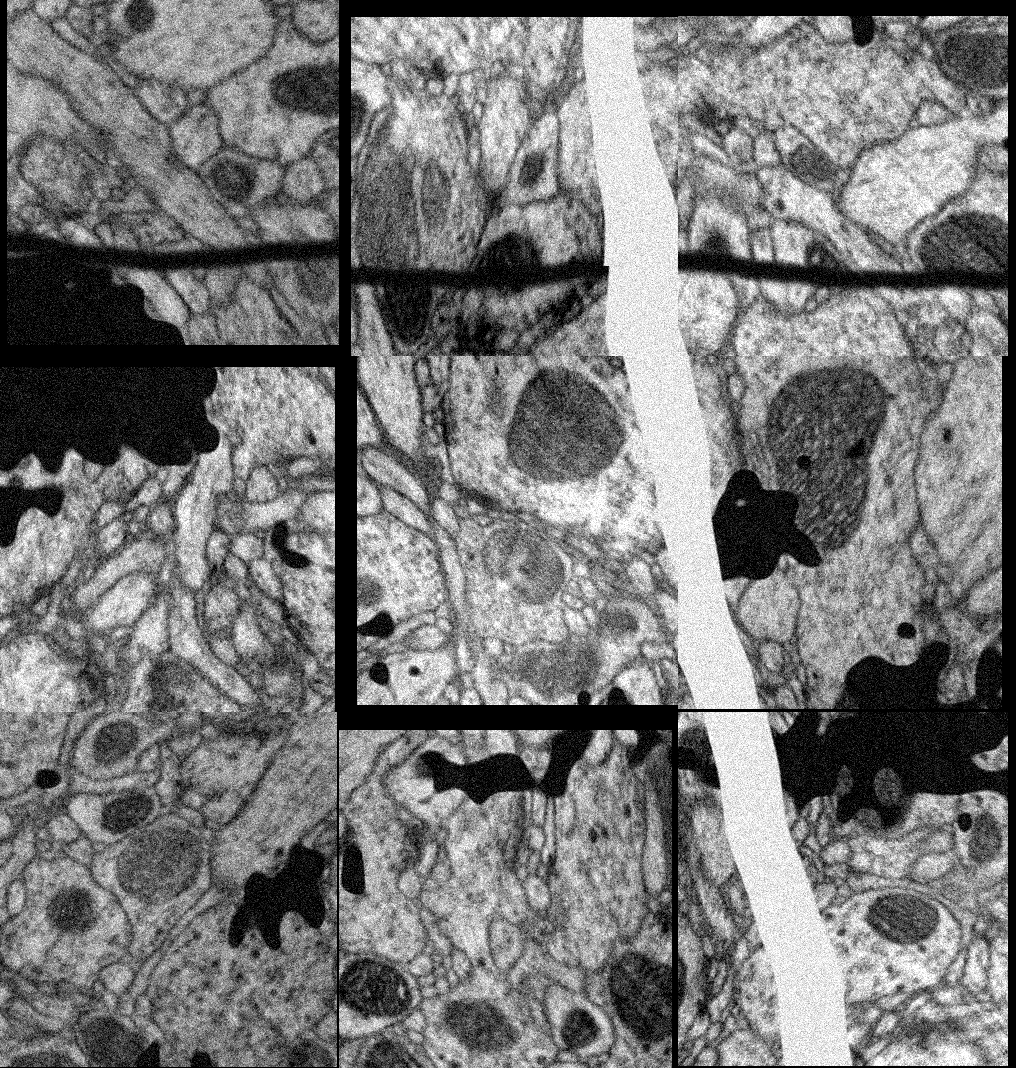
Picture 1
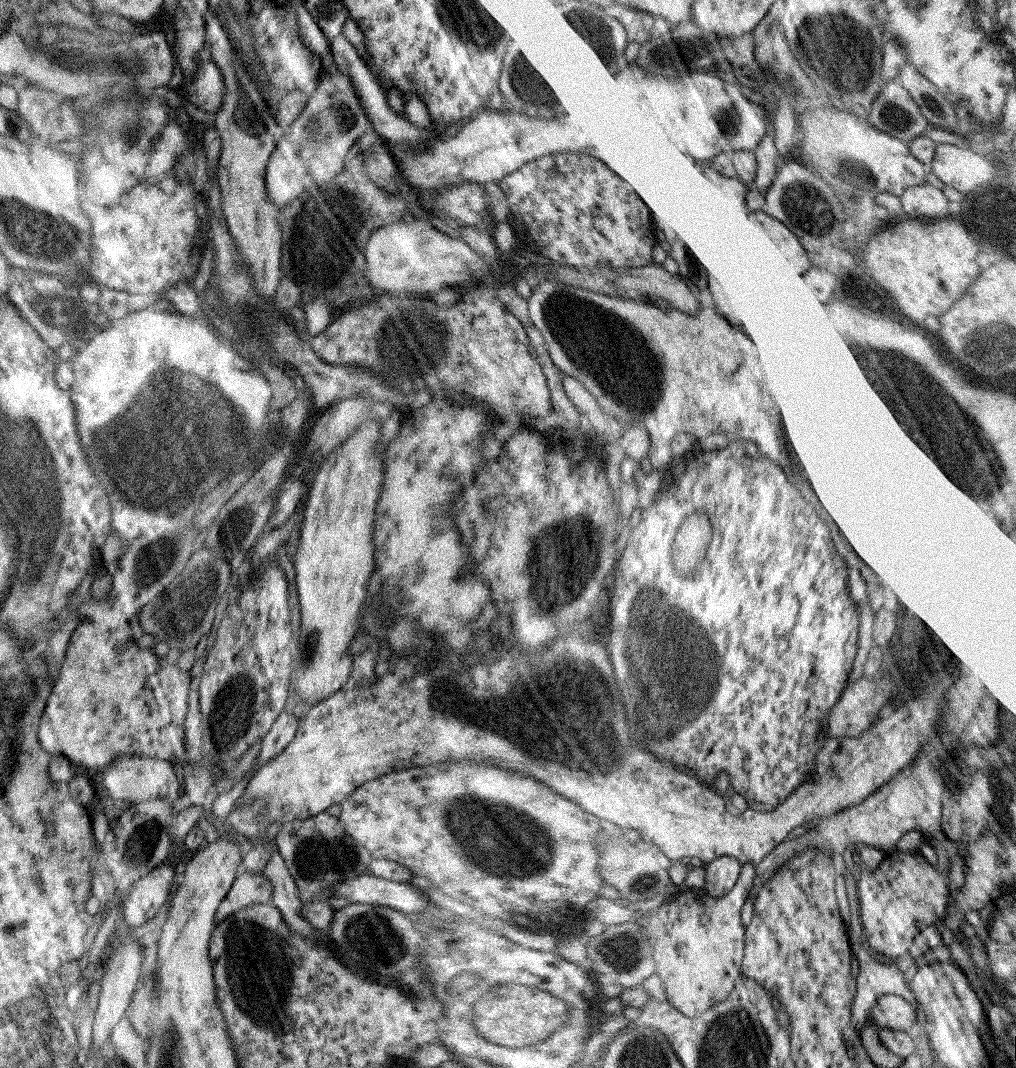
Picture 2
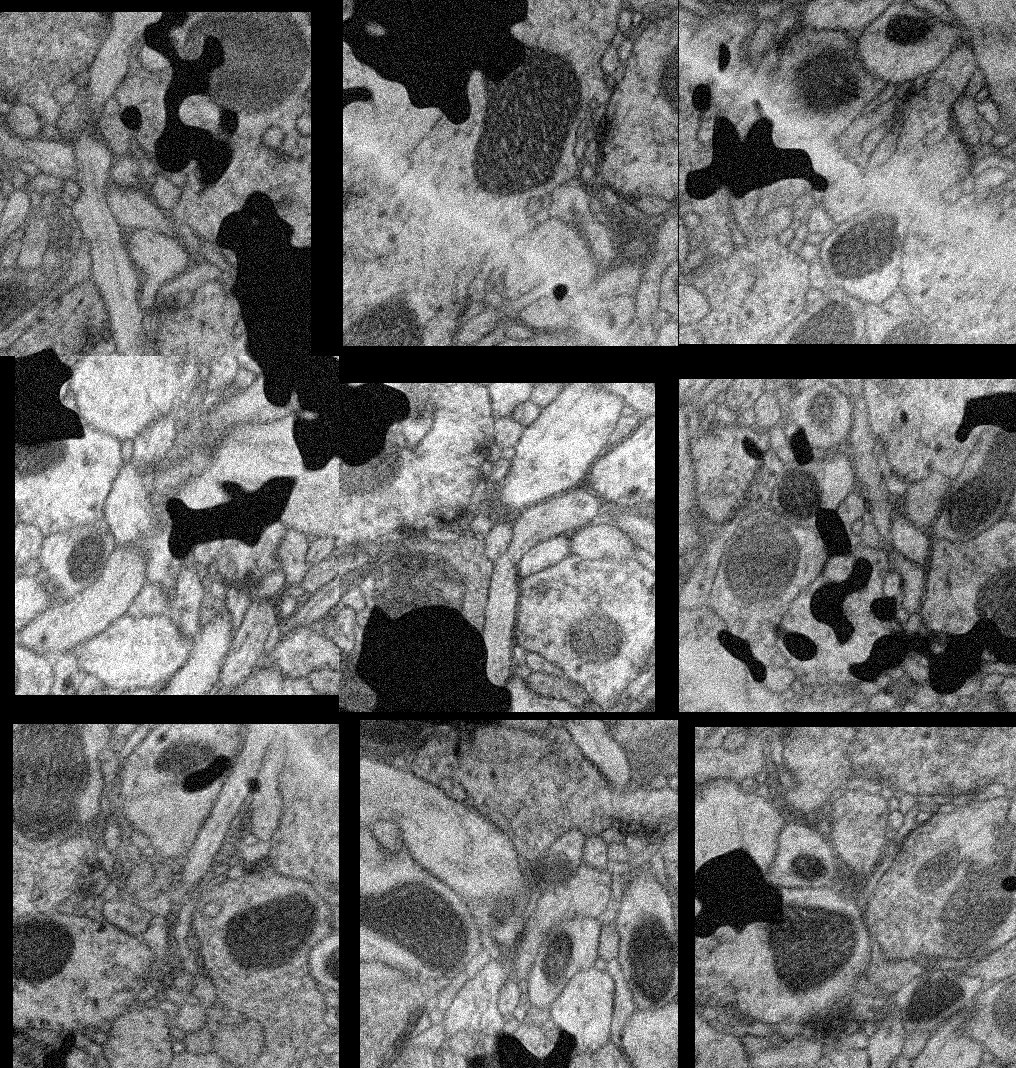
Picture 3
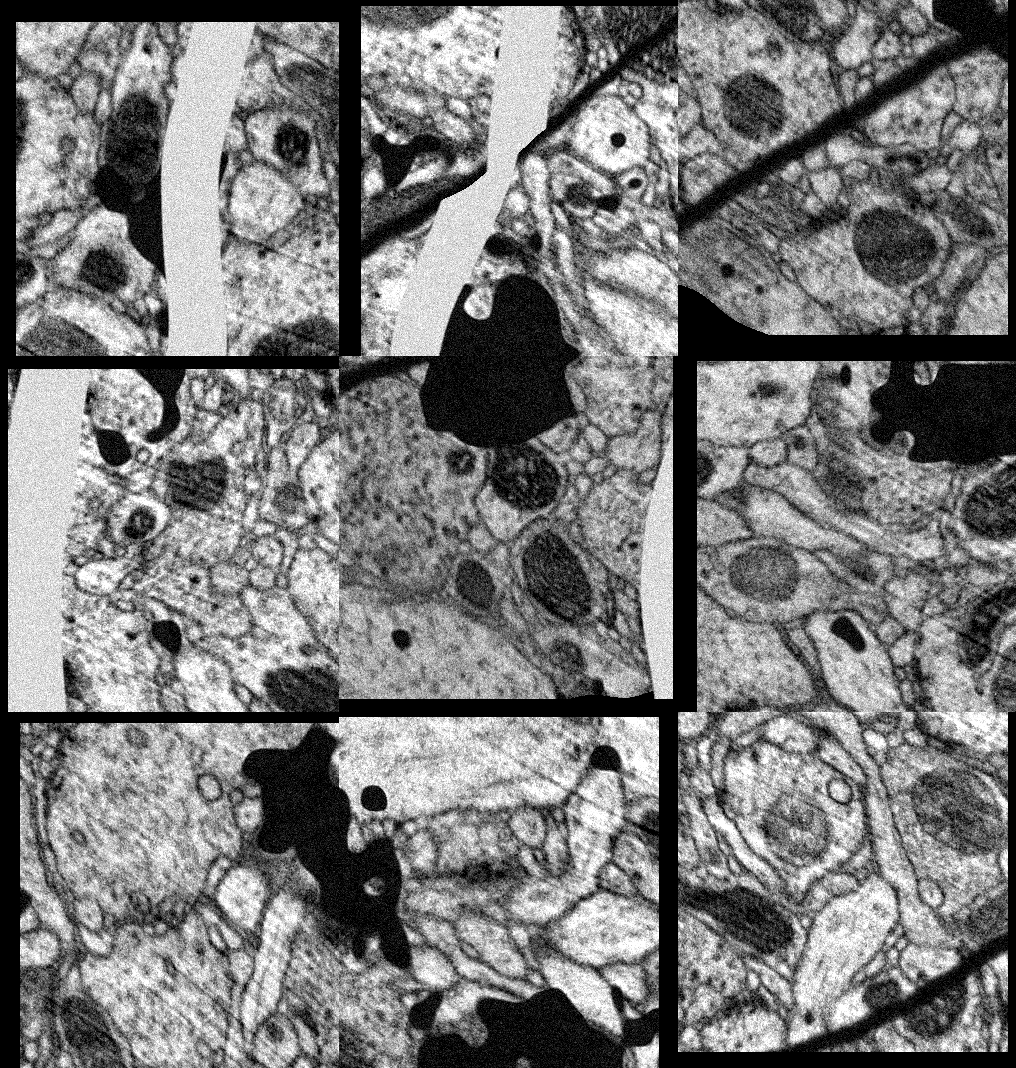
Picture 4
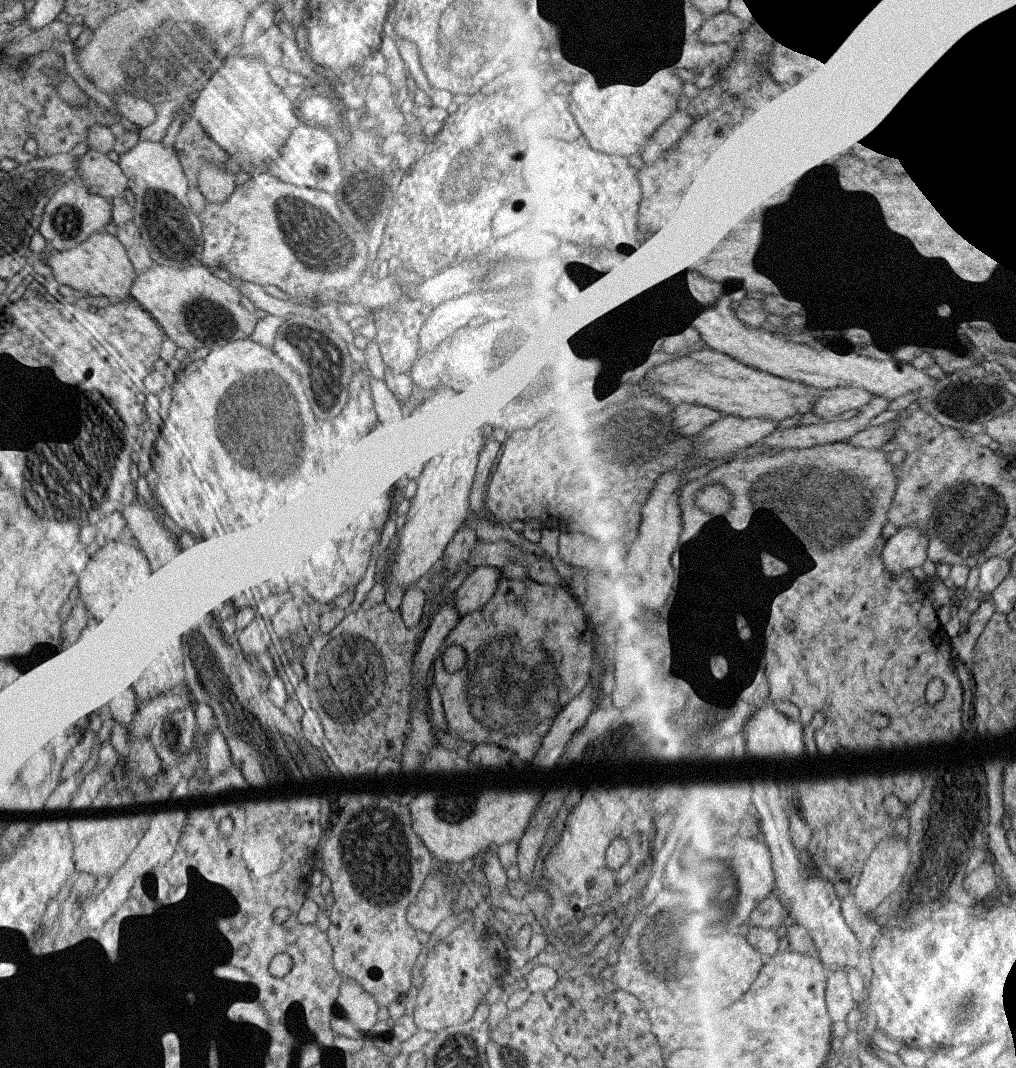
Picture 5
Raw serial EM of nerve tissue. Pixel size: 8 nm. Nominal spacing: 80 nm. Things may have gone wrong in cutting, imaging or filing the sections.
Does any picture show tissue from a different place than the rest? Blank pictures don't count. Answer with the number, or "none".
2

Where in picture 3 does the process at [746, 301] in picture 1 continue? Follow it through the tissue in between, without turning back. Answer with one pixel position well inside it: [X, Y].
[622, 1005]

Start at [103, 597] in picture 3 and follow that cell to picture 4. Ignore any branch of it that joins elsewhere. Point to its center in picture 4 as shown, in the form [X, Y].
[707, 525]

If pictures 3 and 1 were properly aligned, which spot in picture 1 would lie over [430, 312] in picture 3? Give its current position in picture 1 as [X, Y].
[827, 701]

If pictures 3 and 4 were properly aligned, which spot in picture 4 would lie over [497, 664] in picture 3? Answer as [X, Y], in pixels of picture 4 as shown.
[891, 871]

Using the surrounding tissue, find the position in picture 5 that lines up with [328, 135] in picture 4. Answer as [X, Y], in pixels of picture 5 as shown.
[34, 221]

